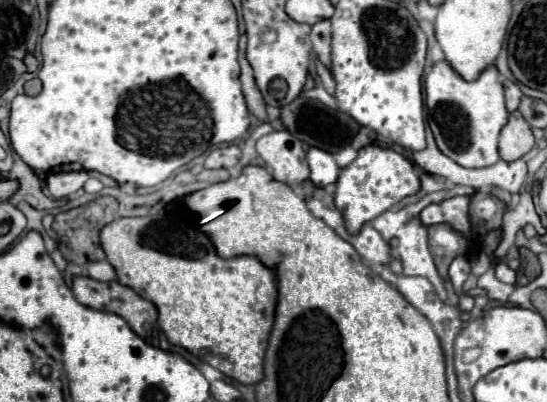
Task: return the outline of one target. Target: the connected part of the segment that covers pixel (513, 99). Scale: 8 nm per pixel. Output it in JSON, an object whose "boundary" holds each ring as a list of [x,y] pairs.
{"boundary":[[[504,81],[504,91],[506,91],[506,109],[512,113],[518,109],[520,99],[522,99],[522,91],[518,89],[516,83],[512,81]]]}

